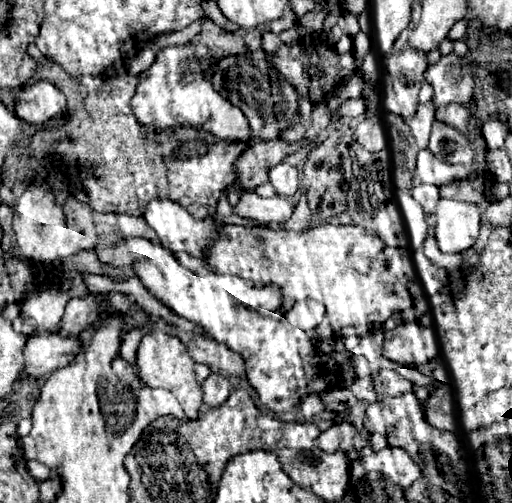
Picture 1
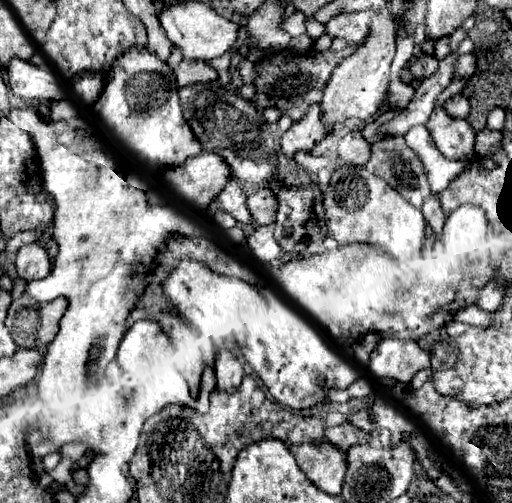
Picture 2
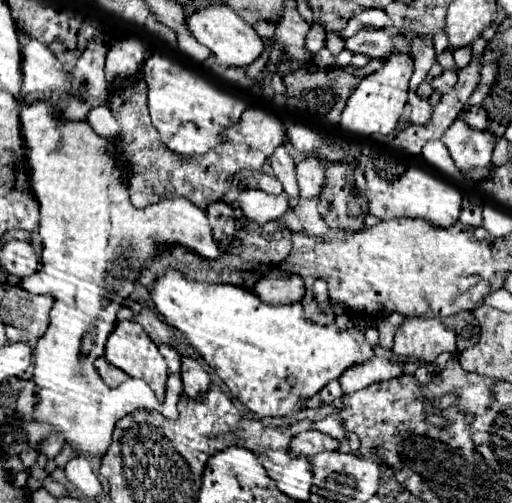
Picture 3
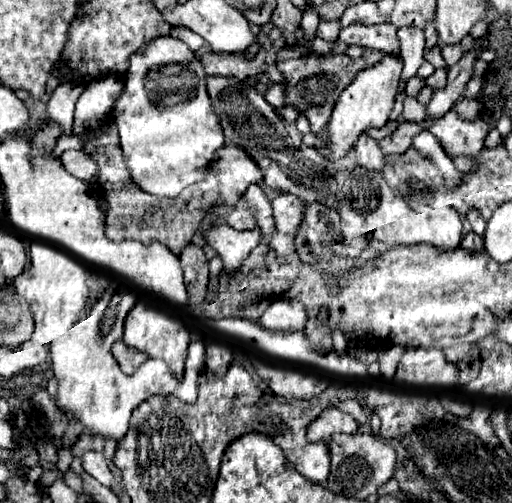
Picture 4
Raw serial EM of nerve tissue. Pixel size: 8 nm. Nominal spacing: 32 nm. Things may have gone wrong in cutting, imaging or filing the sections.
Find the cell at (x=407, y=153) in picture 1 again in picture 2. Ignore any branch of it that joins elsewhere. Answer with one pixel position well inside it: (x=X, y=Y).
(x=391, y=159)

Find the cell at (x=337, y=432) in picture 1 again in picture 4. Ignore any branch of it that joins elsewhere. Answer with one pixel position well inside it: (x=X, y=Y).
(x=329, y=422)

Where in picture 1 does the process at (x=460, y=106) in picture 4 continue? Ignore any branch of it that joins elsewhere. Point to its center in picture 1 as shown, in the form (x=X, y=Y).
(x=454, y=116)

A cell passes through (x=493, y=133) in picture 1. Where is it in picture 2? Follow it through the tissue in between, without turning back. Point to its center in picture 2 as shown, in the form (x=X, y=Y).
(x=496, y=119)

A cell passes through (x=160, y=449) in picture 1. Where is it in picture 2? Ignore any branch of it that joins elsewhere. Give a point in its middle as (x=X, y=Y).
(x=185, y=464)

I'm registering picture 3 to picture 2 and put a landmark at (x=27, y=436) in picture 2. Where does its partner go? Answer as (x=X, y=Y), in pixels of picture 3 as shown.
(x=3, y=436)

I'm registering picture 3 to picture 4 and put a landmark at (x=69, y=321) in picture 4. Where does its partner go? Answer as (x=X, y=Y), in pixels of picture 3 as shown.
(x=81, y=323)

